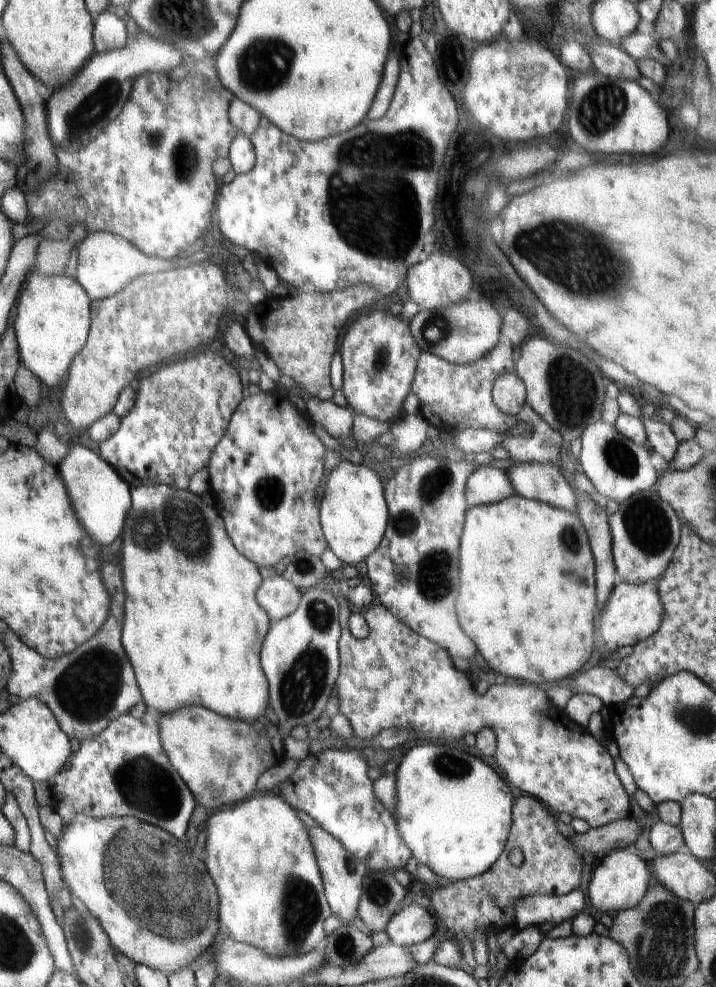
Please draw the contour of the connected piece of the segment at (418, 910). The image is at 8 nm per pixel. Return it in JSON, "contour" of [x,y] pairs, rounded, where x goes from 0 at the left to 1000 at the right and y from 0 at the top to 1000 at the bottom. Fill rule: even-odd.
{"contour":[[[570,913],[543,930],[538,943],[549,955],[570,960],[601,951],[606,946],[606,932],[598,922]]]}

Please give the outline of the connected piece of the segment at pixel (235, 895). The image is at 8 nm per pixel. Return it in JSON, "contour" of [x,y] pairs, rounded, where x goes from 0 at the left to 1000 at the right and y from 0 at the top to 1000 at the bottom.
{"contour":[[[374,804],[341,810],[324,818],[297,823],[291,830],[288,873],[306,898],[309,944],[380,970],[415,970],[450,961],[457,948],[451,941],[453,932],[464,925],[433,841],[413,825],[413,821],[391,806]]]}

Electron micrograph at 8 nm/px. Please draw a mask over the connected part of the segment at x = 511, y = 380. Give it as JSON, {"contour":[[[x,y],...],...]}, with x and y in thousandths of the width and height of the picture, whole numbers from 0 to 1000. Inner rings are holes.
{"contour":[[[719,376],[703,379],[690,391],[690,406],[708,420],[722,420],[735,409],[735,394]]]}

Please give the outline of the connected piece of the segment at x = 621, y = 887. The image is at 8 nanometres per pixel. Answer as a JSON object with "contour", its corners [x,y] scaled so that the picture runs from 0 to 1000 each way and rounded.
{"contour":[[[883,859],[866,860],[839,867],[838,875],[828,881],[820,906],[835,922],[870,923],[892,917],[908,902],[909,892],[911,881],[905,881],[905,875],[888,863],[883,863]]]}

